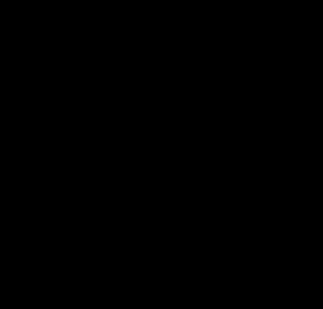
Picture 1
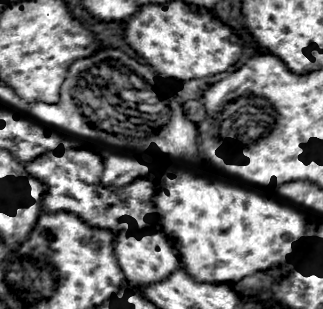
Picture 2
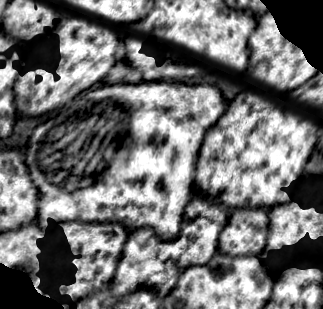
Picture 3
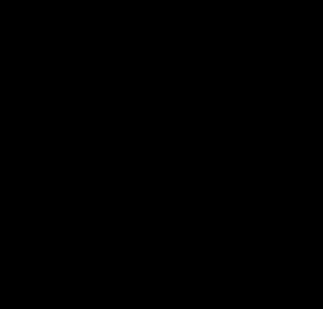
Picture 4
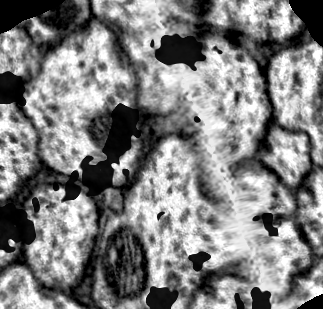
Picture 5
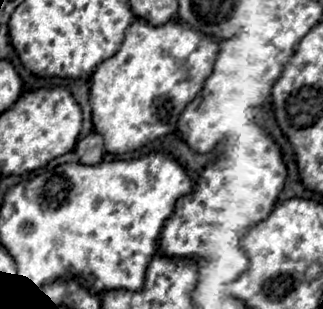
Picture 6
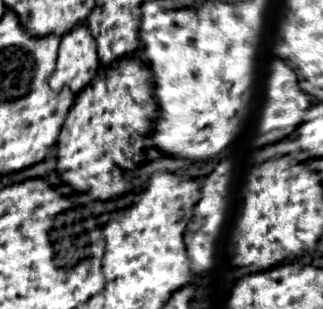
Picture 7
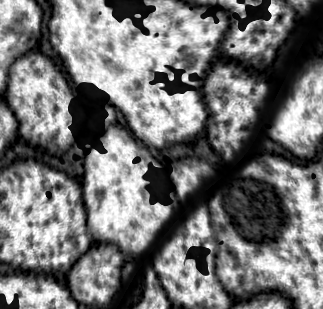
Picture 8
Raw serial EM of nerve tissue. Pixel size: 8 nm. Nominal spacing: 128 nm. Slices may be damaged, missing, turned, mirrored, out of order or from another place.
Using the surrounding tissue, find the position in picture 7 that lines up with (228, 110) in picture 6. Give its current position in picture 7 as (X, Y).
(154, 235)

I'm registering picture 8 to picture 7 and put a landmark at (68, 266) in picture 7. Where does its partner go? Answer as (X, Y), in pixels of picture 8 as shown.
(258, 253)

